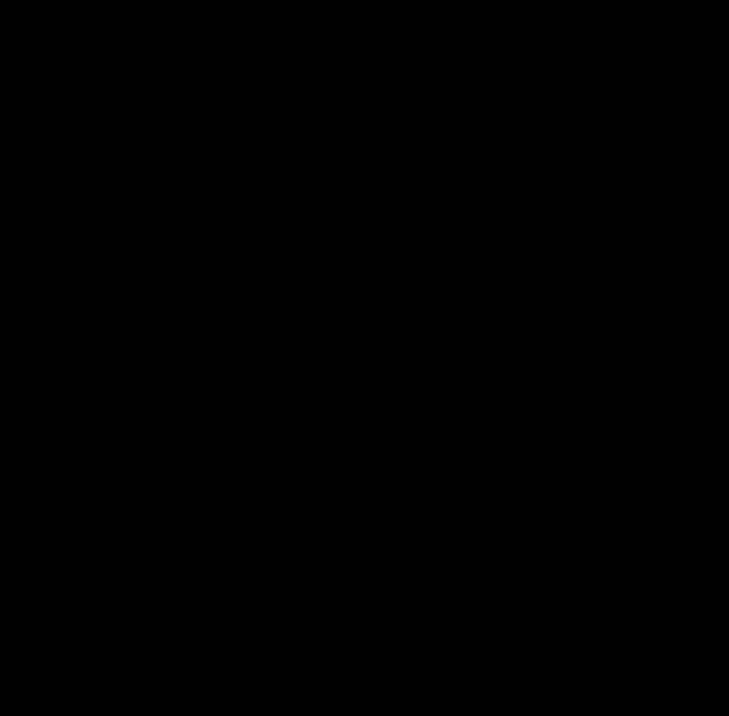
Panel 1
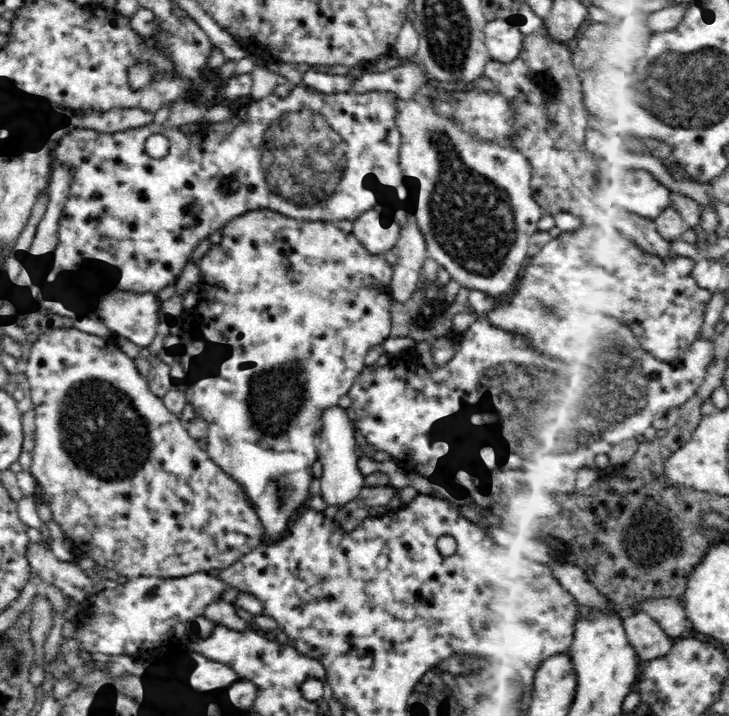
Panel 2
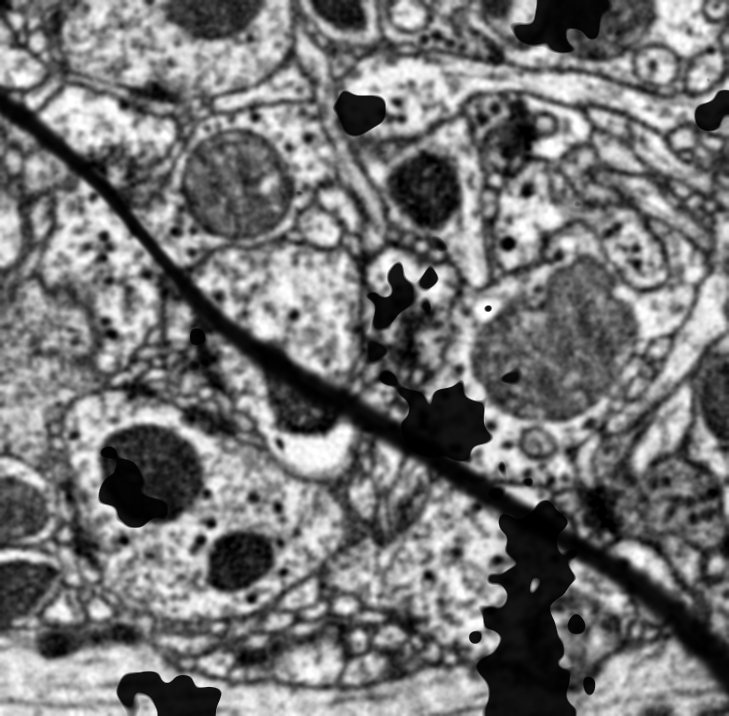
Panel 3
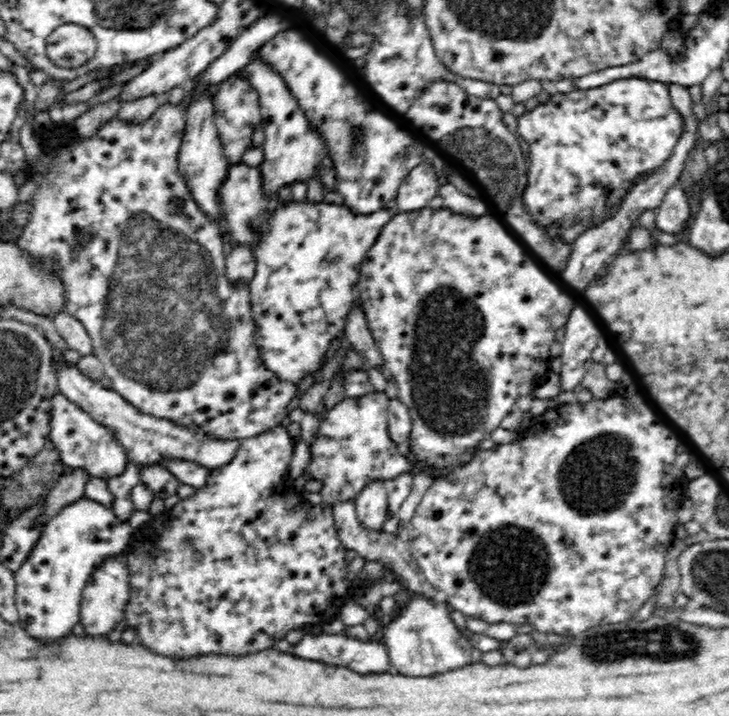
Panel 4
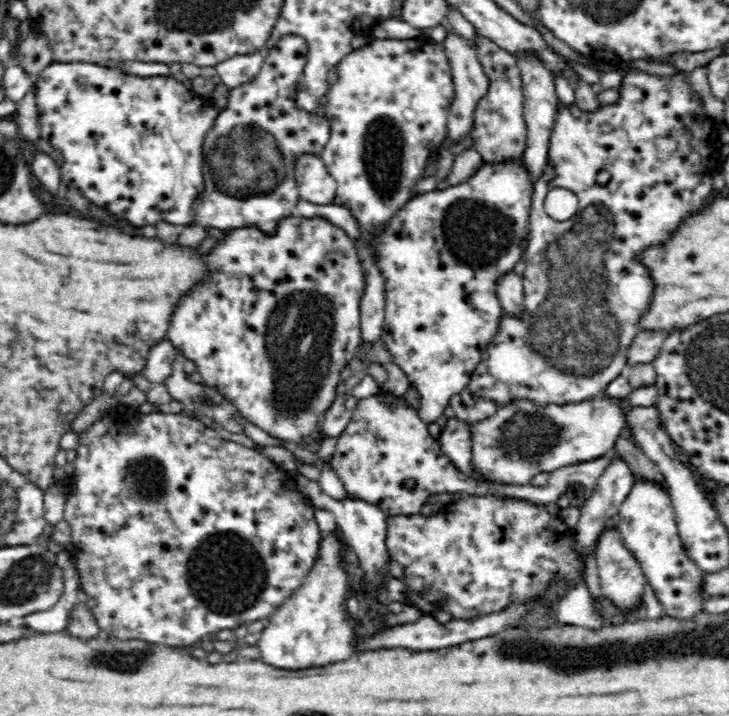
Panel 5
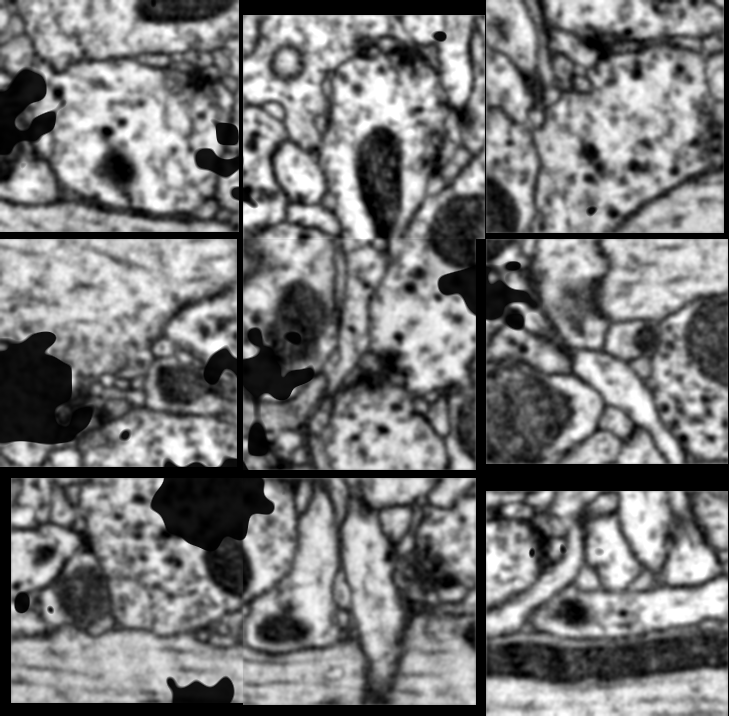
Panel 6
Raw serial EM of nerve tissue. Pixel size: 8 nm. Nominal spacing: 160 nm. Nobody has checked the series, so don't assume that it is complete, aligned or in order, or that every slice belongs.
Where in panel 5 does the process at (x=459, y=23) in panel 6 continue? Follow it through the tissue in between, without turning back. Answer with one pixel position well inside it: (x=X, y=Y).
(x=471, y=84)

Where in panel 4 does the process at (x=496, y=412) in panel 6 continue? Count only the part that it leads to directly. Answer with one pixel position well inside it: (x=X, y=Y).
(x=148, y=441)

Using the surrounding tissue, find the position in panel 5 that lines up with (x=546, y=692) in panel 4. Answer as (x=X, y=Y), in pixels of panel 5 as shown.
(x=188, y=698)

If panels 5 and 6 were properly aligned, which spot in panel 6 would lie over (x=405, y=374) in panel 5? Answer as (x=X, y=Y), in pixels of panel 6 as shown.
(x=394, y=366)

